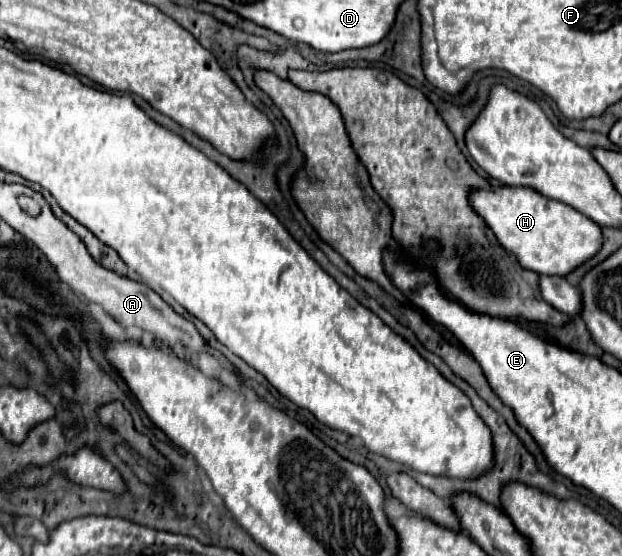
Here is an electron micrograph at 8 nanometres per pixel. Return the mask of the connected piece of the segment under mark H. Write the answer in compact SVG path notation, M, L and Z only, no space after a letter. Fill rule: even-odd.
M497 187L493 191L471 191L473 209L493 229L499 243L515 253L521 267L539 275L567 277L575 267L583 265L601 251L603 233L597 223L591 223L579 211L565 203L545 199L527 187Z

